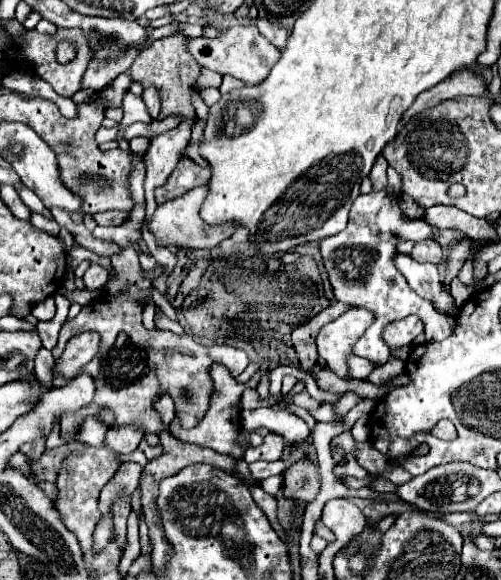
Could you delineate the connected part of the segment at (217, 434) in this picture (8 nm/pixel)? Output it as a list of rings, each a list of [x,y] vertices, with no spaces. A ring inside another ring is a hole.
[[[211,365],[211,381],[213,381],[213,395],[209,399],[209,409],[205,413],[205,417],[201,417],[201,421],[191,427],[191,429],[185,429],[181,427],[181,421],[179,417],[175,417],[171,421],[171,435],[181,439],[181,441],[187,441],[187,443],[195,443],[195,445],[201,445],[201,447],[209,447],[221,455],[231,455],[235,459],[241,459],[243,453],[245,453],[245,447],[239,443],[239,437],[241,437],[241,409],[239,409],[239,401],[241,401],[241,393],[247,388],[255,389],[260,381],[261,375],[256,372],[251,379],[244,384],[237,383],[229,373],[227,373],[227,367],[223,365]]]

